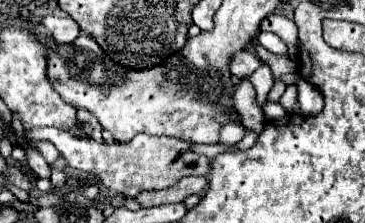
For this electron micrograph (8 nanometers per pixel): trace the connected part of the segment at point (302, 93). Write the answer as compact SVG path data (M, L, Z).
M299 79L297 83L299 111L303 116L317 115L324 107L324 98L315 85Z

